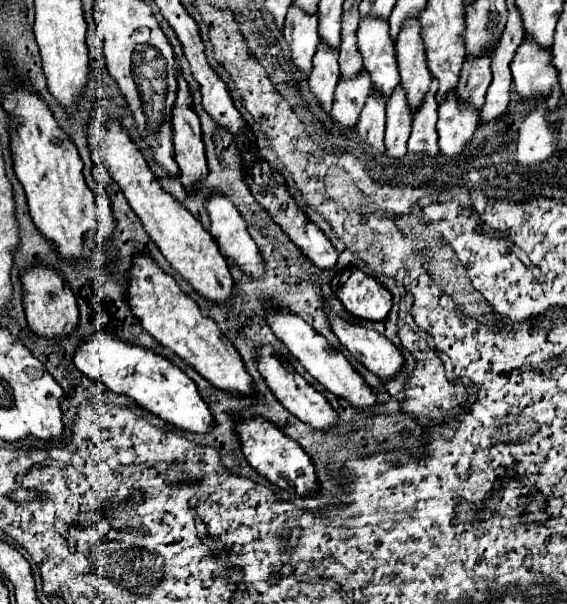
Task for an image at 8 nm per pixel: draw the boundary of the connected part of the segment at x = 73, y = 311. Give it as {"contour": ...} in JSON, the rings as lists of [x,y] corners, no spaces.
{"contour":[[[32,267],[22,273],[22,285],[24,285],[24,309],[28,327],[36,337],[44,339],[64,339],[70,333],[78,329],[78,305],[74,299],[74,293],[70,287],[62,281],[62,277],[48,269],[48,267]]]}

